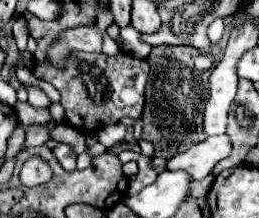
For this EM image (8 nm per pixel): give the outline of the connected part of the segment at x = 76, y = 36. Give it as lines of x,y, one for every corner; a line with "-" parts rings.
97,26
69,28
57,38
57,42
53,42
53,46
49,46
47,58
51,66
65,68
67,60
63,60
63,56
71,52
101,52
101,36
103,32

